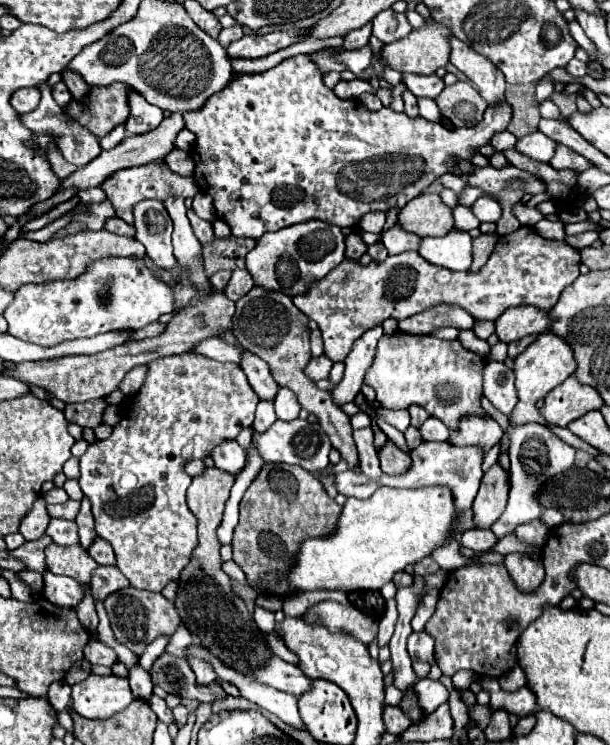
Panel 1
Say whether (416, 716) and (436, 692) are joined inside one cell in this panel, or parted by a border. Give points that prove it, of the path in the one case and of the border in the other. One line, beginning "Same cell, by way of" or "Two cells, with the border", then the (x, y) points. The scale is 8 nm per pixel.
Two cells, with the border (414, 685), (414, 691), (417, 693), (418, 703), (420, 704), (422, 711), (425, 711), (428, 715)

